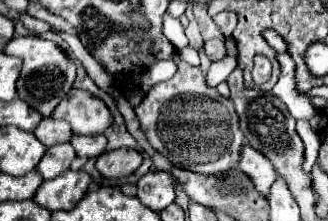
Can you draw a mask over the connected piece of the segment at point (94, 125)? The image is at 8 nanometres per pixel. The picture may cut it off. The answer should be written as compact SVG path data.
M81 93L79 99L81 97L83 97L83 101L63 99L57 105L57 109L53 111L51 117L53 119L65 119L65 121L69 121L73 133L79 133L79 135L97 135L97 133L103 133L113 123L113 117L109 113L107 105L101 99L91 97L87 93Z

